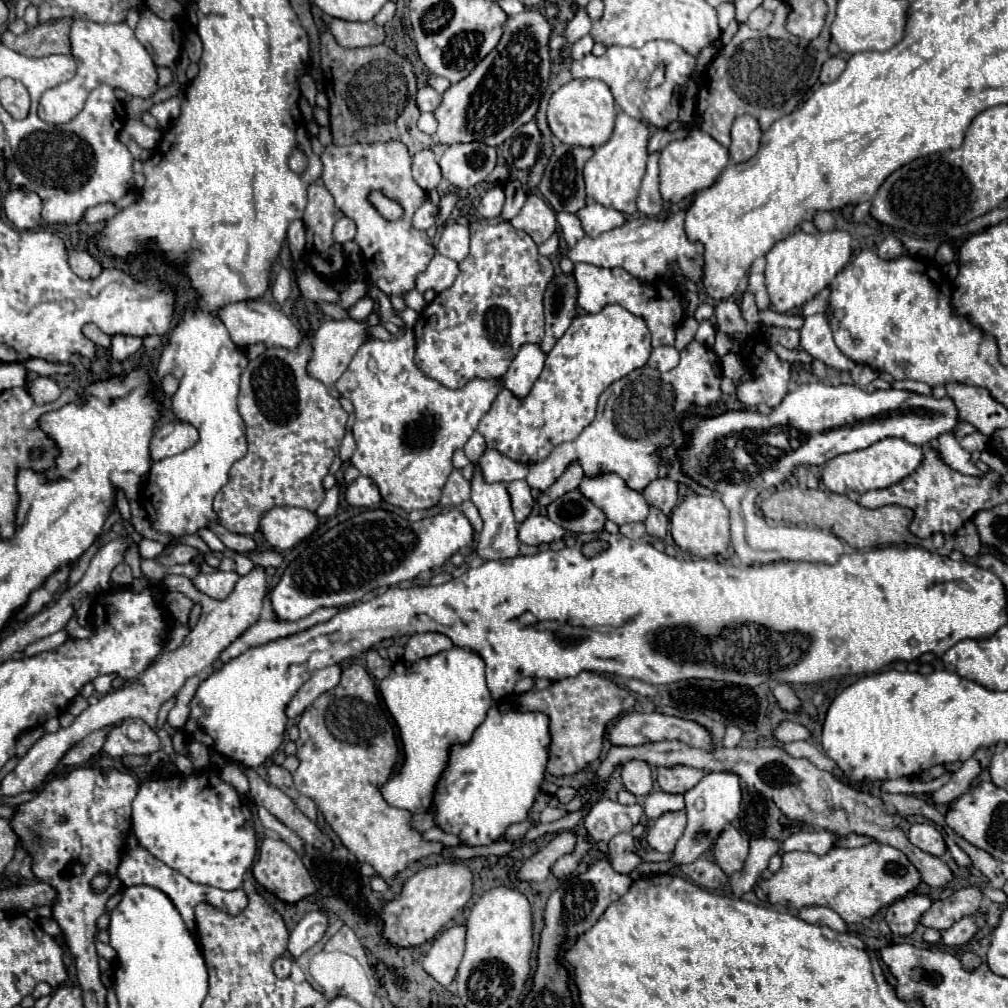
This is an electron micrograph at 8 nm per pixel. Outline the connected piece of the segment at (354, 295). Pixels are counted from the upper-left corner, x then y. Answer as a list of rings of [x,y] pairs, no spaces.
[[[351,281],[349,287],[347,287],[345,291],[341,291],[341,301],[339,301],[339,305],[343,305],[343,307],[347,309],[347,307],[355,305],[365,293],[367,293],[365,281]]]

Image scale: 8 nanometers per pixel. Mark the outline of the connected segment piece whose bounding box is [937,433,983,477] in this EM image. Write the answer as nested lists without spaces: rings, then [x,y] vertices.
[[[943,433],[939,439],[937,439],[937,445],[939,445],[939,453],[943,457],[943,461],[963,473],[963,475],[971,475],[971,477],[983,477],[983,473],[969,461],[969,453],[965,449],[961,449],[959,441],[951,435],[951,433]]]

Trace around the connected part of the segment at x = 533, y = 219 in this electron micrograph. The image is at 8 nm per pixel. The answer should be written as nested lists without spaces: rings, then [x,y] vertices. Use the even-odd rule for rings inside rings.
[[[529,195],[527,203],[519,211],[519,215],[511,219],[511,225],[515,229],[521,229],[527,235],[531,235],[531,239],[537,245],[543,243],[545,239],[549,239],[553,235],[553,231],[557,229],[555,211],[549,207],[549,203],[541,195]]]

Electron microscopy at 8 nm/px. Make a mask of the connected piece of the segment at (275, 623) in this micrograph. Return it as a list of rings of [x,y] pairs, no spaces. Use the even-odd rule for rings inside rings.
[[[329,607],[329,609],[317,609],[313,611],[311,615],[299,619],[299,621],[279,621],[279,619],[267,619],[267,621],[257,621],[255,625],[251,625],[237,641],[233,641],[223,653],[221,657],[217,659],[217,663],[213,665],[213,673],[217,669],[221,669],[221,665],[225,665],[227,661],[239,657],[241,653],[245,653],[247,649],[253,649],[257,645],[265,645],[269,641],[275,641],[279,637],[289,637],[289,635],[295,635],[295,633],[301,633],[313,625],[319,625],[319,623],[325,623],[329,621],[331,617],[335,617],[339,613],[337,607]]]

